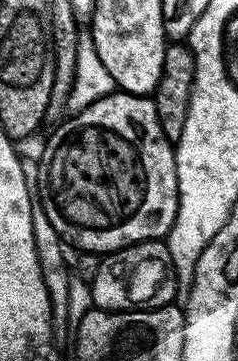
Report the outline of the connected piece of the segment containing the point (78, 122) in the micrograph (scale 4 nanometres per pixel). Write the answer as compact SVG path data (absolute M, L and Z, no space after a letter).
M115 91L90 105L83 105L74 113L75 117L67 116L61 123L55 124L54 134L46 141L42 149L42 158L38 161L38 185L36 181L36 201L46 225L56 227L63 242L79 245L78 249L87 253L105 255L122 249L125 245L135 245L137 241L153 241L165 238L170 232L178 210L178 176L176 175L176 159L174 145L160 131L160 119L156 115L156 107L149 96L138 97L135 93Z

